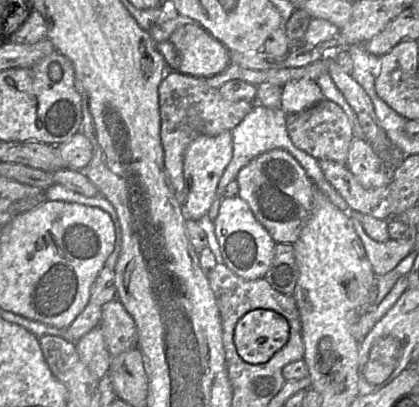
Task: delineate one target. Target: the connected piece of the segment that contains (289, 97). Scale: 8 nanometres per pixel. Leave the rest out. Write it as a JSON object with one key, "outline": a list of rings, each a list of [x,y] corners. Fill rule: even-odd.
{"outline":[[[300,79],[282,87],[281,109],[285,114],[303,111],[324,99],[316,81]]]}

